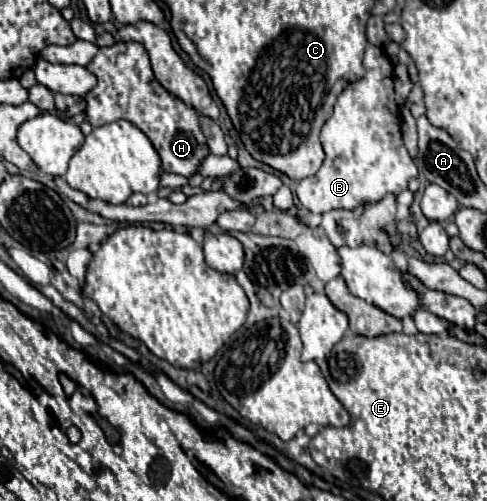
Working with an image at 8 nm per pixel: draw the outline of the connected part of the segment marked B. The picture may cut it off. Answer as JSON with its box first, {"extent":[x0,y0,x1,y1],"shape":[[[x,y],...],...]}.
{"extent":[295,45,419,215],"shape":[[[367,45],[365,57],[365,77],[351,83],[349,87],[343,89],[335,103],[333,115],[327,119],[327,123],[321,129],[321,143],[325,157],[321,169],[307,179],[297,181],[295,193],[305,209],[309,209],[313,215],[323,215],[331,209],[357,209],[367,203],[377,203],[383,199],[387,193],[393,193],[395,197],[407,189],[409,179],[415,179],[419,175],[415,161],[407,153],[407,147],[403,143],[403,133],[401,133],[401,123],[399,123],[399,107],[395,101],[395,89],[393,89],[393,63],[385,53],[375,47]]]}

